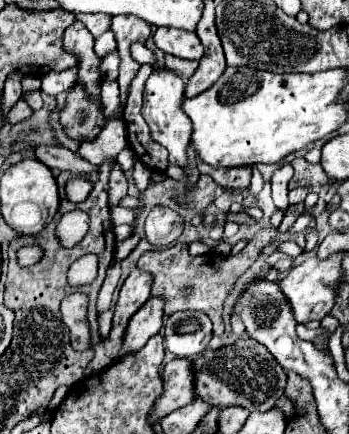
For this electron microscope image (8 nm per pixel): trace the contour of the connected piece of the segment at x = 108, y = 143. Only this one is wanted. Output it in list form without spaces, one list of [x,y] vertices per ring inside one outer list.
[[[108,120],[104,132],[98,134],[94,140],[84,140],[80,144],[78,154],[84,156],[88,162],[100,166],[108,158],[116,158],[126,148],[126,132],[124,120]]]

